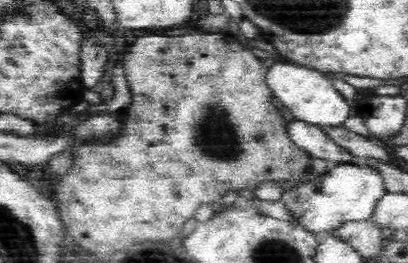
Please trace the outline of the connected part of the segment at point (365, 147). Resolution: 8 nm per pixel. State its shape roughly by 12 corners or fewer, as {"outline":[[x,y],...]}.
{"outline":[[341,125],[323,131],[357,159],[376,157],[387,162],[387,152],[375,141]]}

